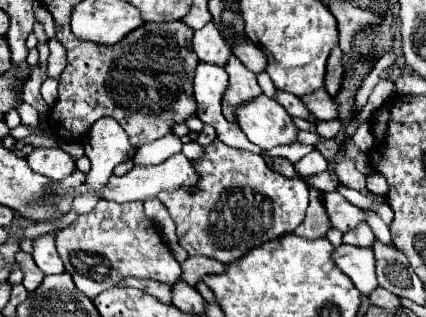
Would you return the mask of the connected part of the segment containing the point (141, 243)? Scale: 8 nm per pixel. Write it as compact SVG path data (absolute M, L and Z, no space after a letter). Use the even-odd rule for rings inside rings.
M100 199L96 209L80 215L66 229L56 231L56 247L64 261L66 273L72 275L76 287L90 299L106 289L116 287L128 277L154 279L174 285L182 273L180 263L162 243L156 225L144 215L140 201L116 203Z

